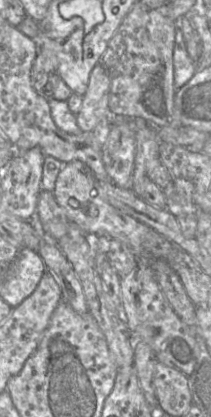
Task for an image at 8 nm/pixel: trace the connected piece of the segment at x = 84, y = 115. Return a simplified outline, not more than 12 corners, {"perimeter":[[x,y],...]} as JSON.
{"perimeter":[[98,63],[76,115],[93,132],[110,115],[109,74]]}

